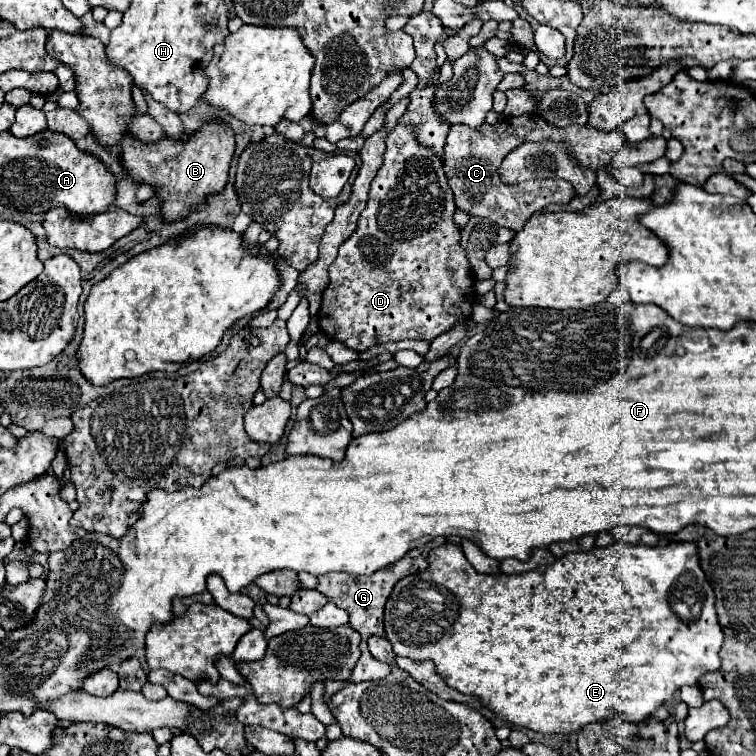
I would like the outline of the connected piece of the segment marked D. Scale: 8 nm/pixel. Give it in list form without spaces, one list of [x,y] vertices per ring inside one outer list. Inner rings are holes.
[[[395,125],[387,137],[385,161],[371,183],[369,201],[359,217],[357,229],[339,247],[339,255],[329,267],[329,285],[323,291],[319,311],[319,329],[329,341],[339,341],[357,353],[401,339],[423,339],[431,343],[457,323],[471,319],[477,295],[475,277],[467,253],[459,245],[461,231],[453,223],[453,213],[453,193],[447,185],[441,157],[417,143],[411,125]]]

